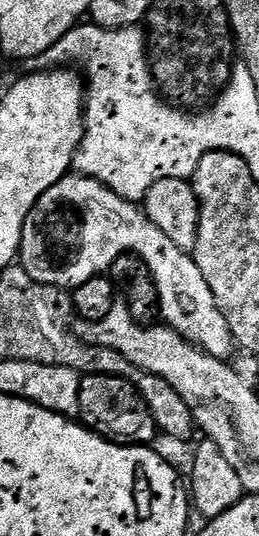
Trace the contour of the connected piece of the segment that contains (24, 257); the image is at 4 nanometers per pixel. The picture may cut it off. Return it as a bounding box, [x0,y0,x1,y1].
[18,174,236,360]

